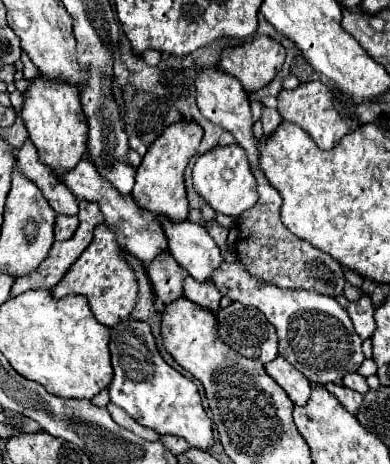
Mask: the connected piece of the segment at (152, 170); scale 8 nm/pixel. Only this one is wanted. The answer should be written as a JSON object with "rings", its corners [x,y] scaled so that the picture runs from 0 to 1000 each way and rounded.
{"rings":[[[479,259],[459,267],[433,267],[413,284],[413,293],[397,297],[397,306],[377,319],[377,332],[362,345],[362,358],[351,362],[341,427],[356,448],[372,448],[397,466],[428,466],[444,478],[464,478],[479,470],[485,444],[479,444],[469,371],[485,345],[500,336],[515,297],[521,297],[521,276],[505,263],[479,263]]]}

